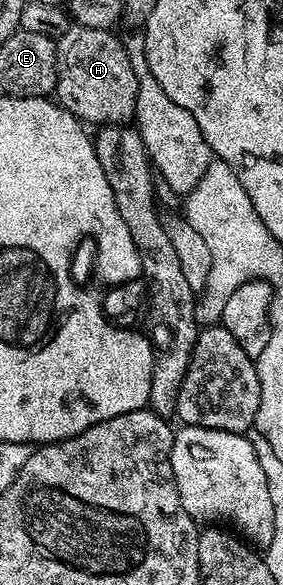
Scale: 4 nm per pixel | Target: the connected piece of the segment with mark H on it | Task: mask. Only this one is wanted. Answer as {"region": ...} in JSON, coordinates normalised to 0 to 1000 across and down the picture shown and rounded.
{"region":[[[251,41],[194,72],[201,87],[201,142],[191,164],[205,178],[244,188],[261,200],[311,215],[360,217],[367,214],[428,214],[459,209],[477,197],[484,176],[484,149],[491,137],[431,68],[406,65],[410,58],[385,50],[332,50]]]}

